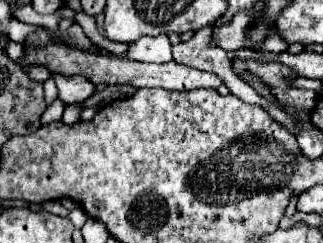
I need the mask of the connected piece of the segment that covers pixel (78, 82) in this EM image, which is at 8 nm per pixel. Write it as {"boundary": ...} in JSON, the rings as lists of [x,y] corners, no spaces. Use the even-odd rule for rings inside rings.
{"boundary":[[[52,74],[52,78],[56,80],[56,86],[58,86],[58,92],[60,92],[60,100],[64,104],[76,104],[76,102],[82,102],[86,100],[88,96],[94,94],[96,86],[86,80],[86,76],[64,76],[64,74]]]}

